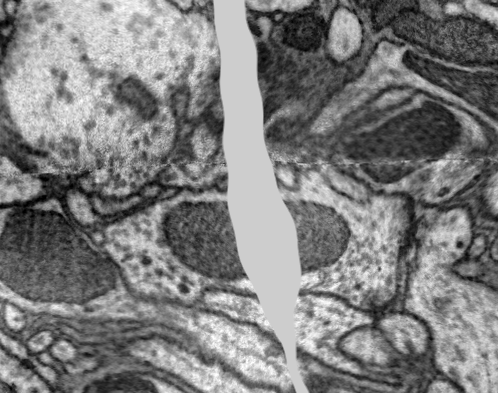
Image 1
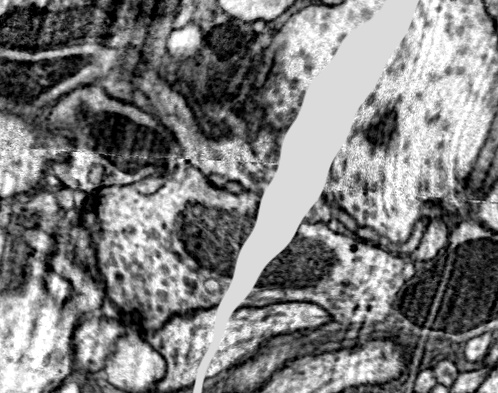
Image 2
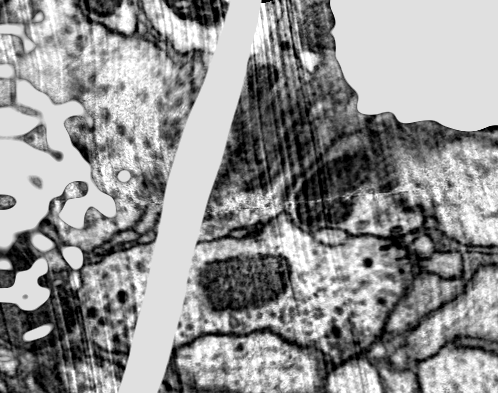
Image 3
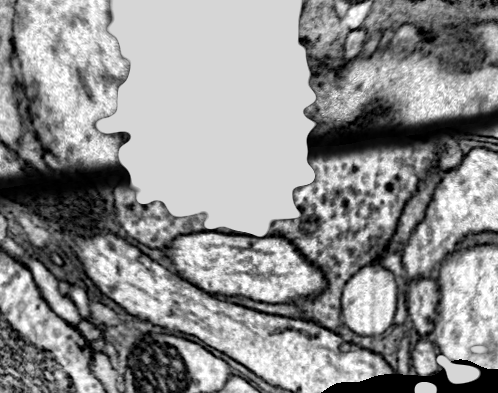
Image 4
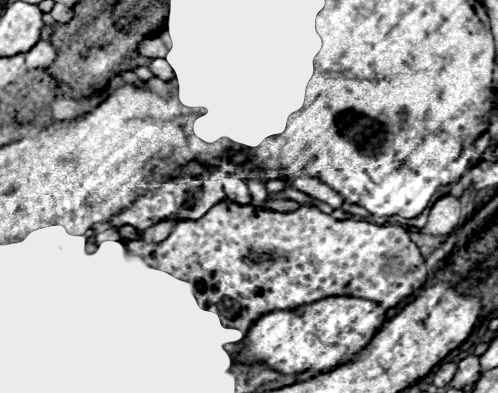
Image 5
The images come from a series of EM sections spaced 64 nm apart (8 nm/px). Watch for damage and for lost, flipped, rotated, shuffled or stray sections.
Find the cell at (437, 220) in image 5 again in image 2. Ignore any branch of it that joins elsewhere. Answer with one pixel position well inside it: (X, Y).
(435, 236)

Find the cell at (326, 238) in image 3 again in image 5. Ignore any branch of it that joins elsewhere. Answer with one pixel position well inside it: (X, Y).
(158, 232)

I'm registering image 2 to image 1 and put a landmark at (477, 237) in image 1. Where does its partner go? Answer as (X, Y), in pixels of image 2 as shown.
(12, 207)

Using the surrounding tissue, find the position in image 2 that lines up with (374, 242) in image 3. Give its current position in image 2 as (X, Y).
(104, 195)

